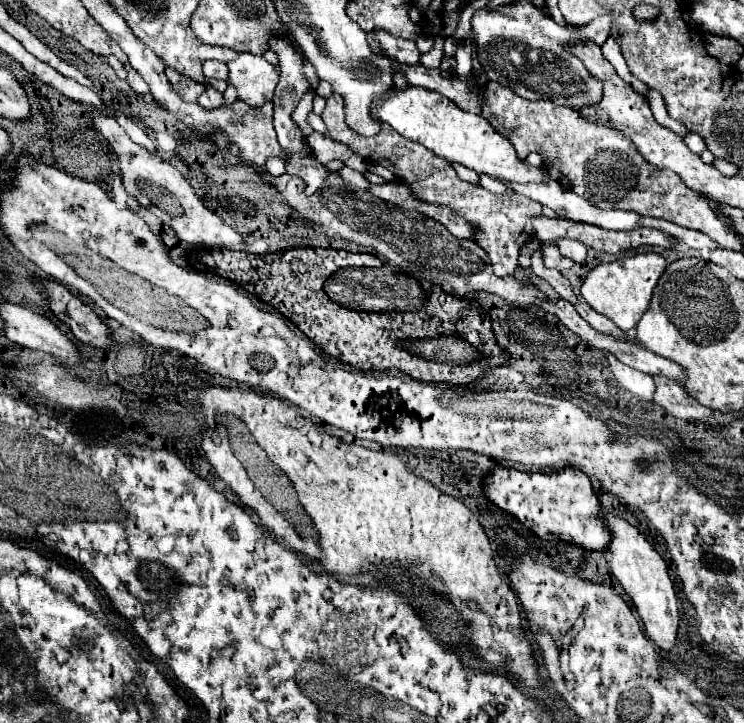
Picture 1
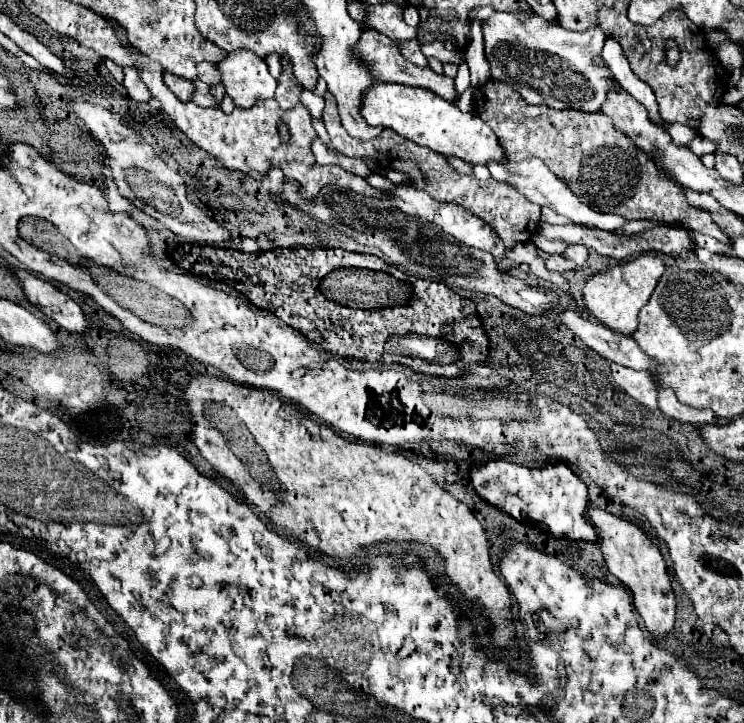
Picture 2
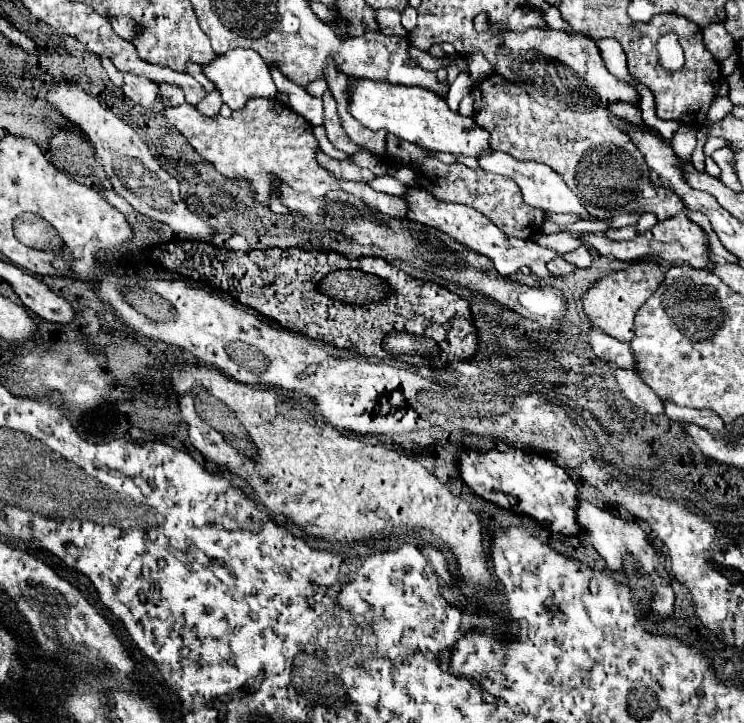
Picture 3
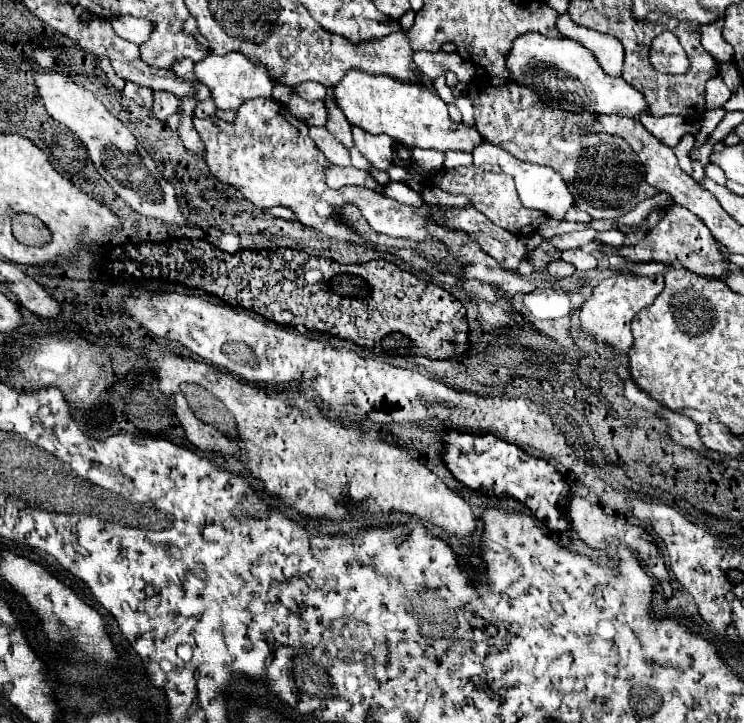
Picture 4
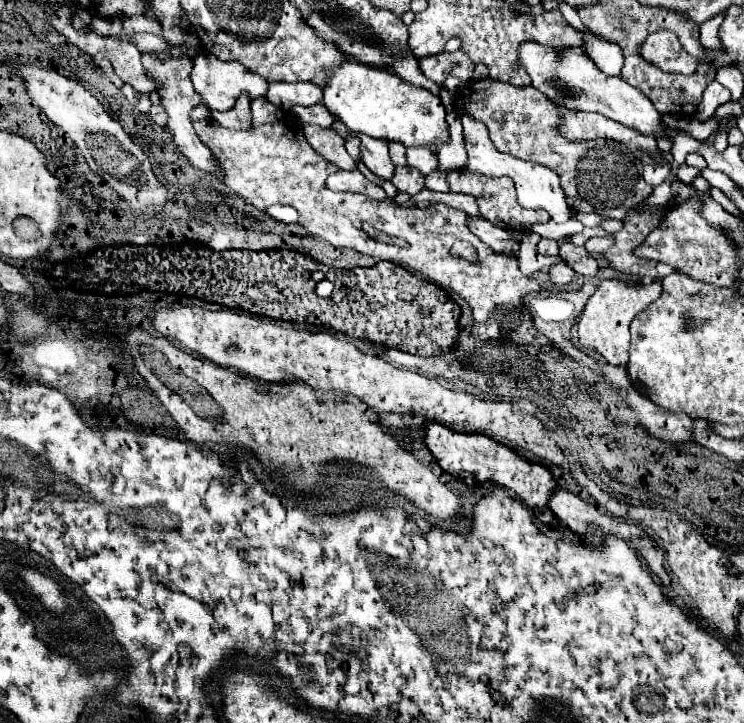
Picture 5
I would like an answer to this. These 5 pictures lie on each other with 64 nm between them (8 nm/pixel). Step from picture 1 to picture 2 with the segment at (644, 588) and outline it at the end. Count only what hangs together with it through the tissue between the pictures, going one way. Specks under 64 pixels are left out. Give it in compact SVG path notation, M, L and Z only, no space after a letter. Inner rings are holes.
M588 506L586 508L588 522L596 528L596 534L600 536L598 544L602 546L602 554L606 560L608 570L632 590L634 606L638 608L640 616L644 618L644 624L650 634L656 638L668 634L674 626L674 614L676 614L676 600L670 586L670 578L666 572L664 558L660 550L650 542L650 538L632 522L622 520L602 508Z

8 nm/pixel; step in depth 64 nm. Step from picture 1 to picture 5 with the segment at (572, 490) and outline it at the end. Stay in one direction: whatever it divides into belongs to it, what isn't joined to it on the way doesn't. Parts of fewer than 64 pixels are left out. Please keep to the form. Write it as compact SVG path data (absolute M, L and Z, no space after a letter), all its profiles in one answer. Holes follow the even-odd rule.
M428 422L422 428L422 442L430 448L436 462L452 476L464 480L468 486L472 486L474 482L486 482L486 480L498 486L504 486L512 490L534 512L534 516L540 522L556 526L556 518L548 508L548 496L552 496L552 492L556 490L556 482L544 466L524 460L514 450L494 442L492 438L486 438L482 434L458 434L436 422Z

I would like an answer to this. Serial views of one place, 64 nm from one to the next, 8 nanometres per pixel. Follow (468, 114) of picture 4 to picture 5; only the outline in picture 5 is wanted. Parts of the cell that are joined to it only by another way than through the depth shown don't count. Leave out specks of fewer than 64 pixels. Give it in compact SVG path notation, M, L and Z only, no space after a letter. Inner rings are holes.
M462 116L462 132L464 132L466 154L468 154L468 160L466 160L468 172L476 172L482 176L508 176L508 178L512 178L516 184L516 190L518 190L518 204L524 208L534 208L534 210L542 208L542 210L550 212L554 222L562 222L562 218L570 214L568 204L566 204L566 196L560 188L560 180L552 170L548 170L546 166L540 166L536 162L526 162L526 160L520 160L512 154L498 152L488 138L488 128L484 128L484 124L476 122L470 116Z

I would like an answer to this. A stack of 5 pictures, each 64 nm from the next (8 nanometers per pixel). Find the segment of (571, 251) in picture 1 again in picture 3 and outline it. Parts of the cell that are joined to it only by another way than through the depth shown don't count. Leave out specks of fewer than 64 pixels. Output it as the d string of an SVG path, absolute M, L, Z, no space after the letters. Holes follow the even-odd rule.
M580 246L580 248L572 250L572 252L566 252L562 258L568 260L570 264L574 264L576 268L590 268L592 266L592 256L590 256L586 246Z

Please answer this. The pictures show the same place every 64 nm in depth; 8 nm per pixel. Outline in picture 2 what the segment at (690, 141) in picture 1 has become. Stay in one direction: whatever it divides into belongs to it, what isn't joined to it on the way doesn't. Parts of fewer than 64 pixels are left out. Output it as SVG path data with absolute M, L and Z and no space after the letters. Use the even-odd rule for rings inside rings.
M696 136L690 144L690 150L696 156L704 156L704 154L714 154L716 152L716 144L712 144L712 140L704 140L704 136Z

